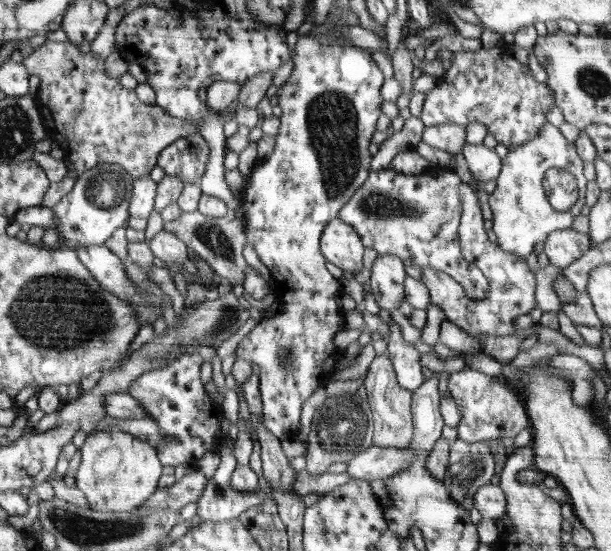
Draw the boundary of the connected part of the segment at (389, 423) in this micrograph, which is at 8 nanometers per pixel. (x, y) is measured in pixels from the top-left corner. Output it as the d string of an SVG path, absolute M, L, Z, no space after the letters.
M387 354L376 356L369 365L364 379L374 422L372 444L381 448L407 448L414 436L411 412L412 392L401 388L398 384L390 357Z

